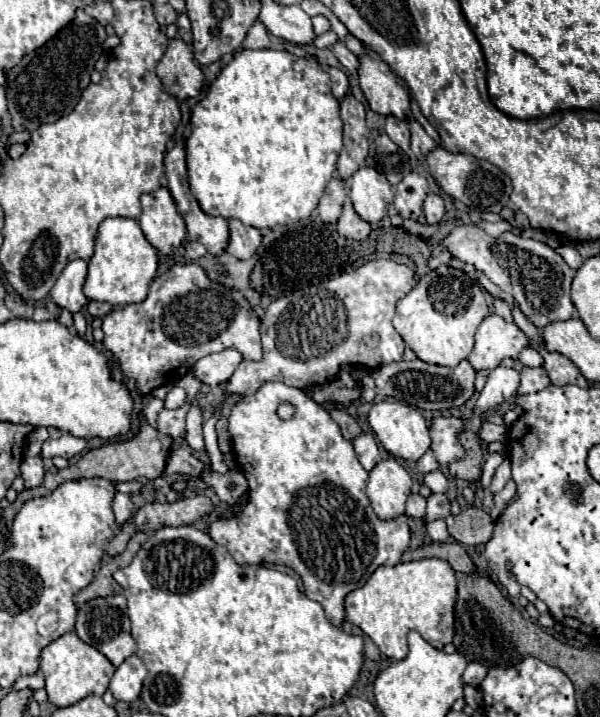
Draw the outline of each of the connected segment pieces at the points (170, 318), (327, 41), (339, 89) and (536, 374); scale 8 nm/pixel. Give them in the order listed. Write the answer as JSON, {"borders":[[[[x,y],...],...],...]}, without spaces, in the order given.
{"borders":[[[[174,264],[168,272],[154,278],[150,284],[148,296],[140,304],[128,304],[124,308],[112,310],[104,316],[104,346],[112,352],[114,362],[118,362],[120,370],[126,378],[136,382],[136,388],[142,394],[150,394],[154,388],[164,384],[176,384],[182,376],[190,372],[190,368],[206,354],[220,352],[224,348],[234,348],[242,354],[244,360],[260,360],[262,344],[260,344],[260,320],[252,312],[250,304],[238,290],[230,290],[222,284],[214,284],[206,272],[196,264]]],[[[328,30],[328,32],[320,34],[320,36],[316,36],[312,44],[319,49],[323,48],[332,49],[333,45],[336,44],[337,41],[338,36],[336,36],[336,34],[332,32],[332,30]]],[[[330,68],[330,80],[332,80],[332,94],[336,100],[342,100],[348,92],[348,76],[340,68]]],[[[522,368],[520,372],[520,388],[518,394],[534,394],[544,390],[550,384],[544,368]]]]}

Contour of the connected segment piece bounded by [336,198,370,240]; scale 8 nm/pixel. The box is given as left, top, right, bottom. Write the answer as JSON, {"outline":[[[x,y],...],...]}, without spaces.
{"outline":[[[346,198],[342,216],[340,216],[338,224],[336,224],[336,230],[338,230],[342,236],[350,238],[350,240],[366,240],[368,234],[370,234],[370,224],[364,222],[364,220],[354,212],[352,202]]]}

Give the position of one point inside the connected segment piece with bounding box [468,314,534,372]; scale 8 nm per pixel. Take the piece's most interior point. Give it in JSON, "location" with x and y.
{"location":[496,339]}

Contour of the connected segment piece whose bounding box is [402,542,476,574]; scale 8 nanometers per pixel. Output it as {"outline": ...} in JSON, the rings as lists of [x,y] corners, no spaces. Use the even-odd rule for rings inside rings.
{"outline":[[[446,542],[446,544],[428,544],[428,546],[420,546],[416,550],[406,550],[404,552],[404,560],[422,560],[422,558],[442,558],[446,562],[450,562],[450,566],[456,570],[456,572],[462,572],[462,574],[474,574],[476,572],[476,566],[472,562],[472,558],[468,556],[468,552],[464,550],[462,544],[458,542]]]}

